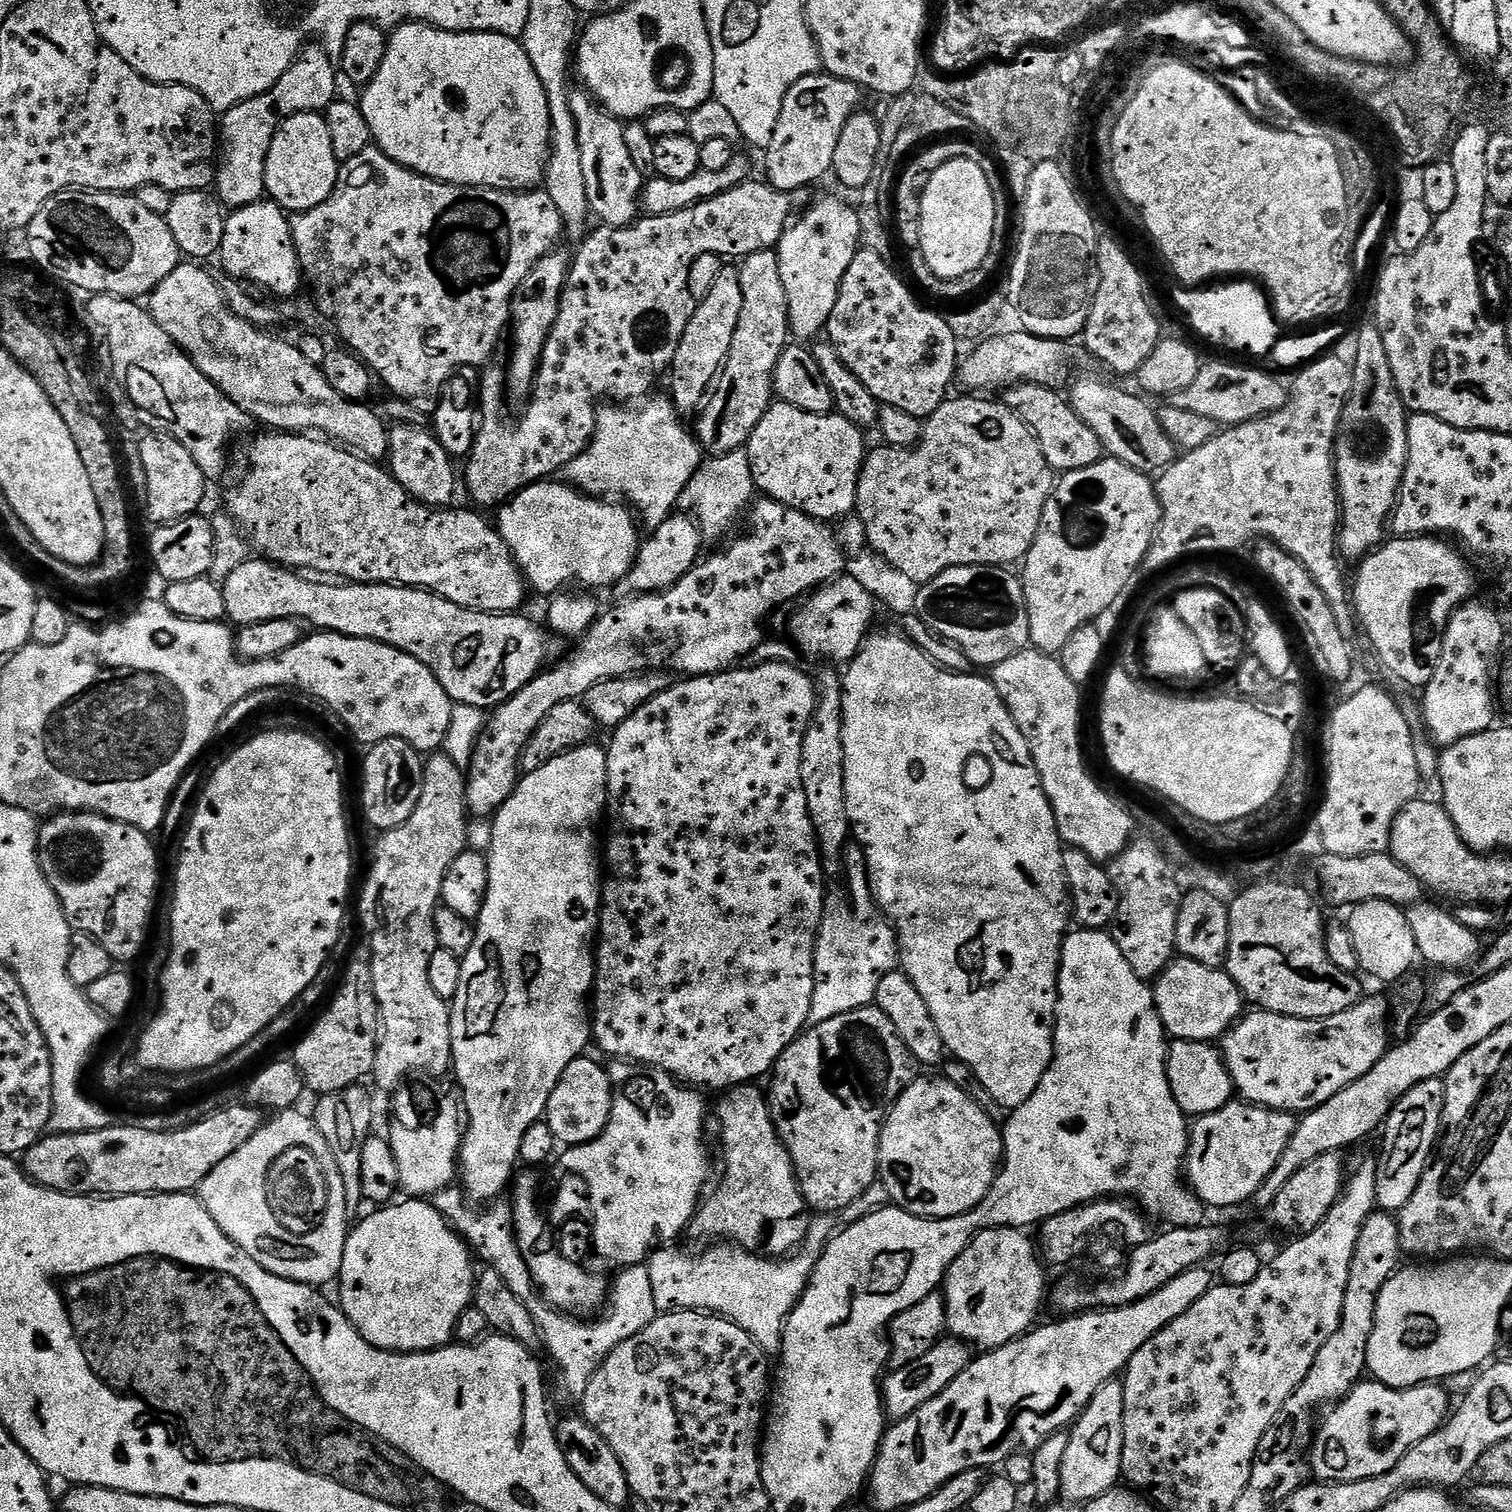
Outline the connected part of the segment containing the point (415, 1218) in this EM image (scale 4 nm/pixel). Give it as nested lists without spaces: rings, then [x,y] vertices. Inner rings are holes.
[[[404,1198],[404,1201],[402,1200],[377,1207],[357,1228],[355,1225],[349,1231],[346,1250],[342,1254],[342,1270],[338,1277],[338,1285],[340,1284],[338,1307],[344,1317],[358,1330],[358,1334],[362,1334],[362,1338],[367,1344],[372,1344],[387,1352],[429,1352],[435,1348],[443,1348],[445,1344],[453,1343],[456,1327],[462,1314],[467,1308],[473,1307],[478,1272],[477,1269],[472,1269],[474,1256],[464,1237],[444,1219],[442,1214],[438,1214],[438,1210],[432,1203],[424,1198]]]

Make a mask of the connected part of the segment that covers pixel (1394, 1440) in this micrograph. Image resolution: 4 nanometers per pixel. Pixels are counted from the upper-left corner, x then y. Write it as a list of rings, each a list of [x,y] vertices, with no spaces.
[[[1368,1378],[1353,1388],[1350,1395],[1344,1397],[1327,1413],[1324,1421],[1319,1421],[1314,1435],[1310,1441],[1310,1472],[1317,1481],[1331,1482],[1333,1484],[1345,1484],[1346,1482],[1358,1482],[1362,1478],[1378,1478],[1386,1474],[1410,1450],[1410,1446],[1418,1446],[1422,1438],[1430,1438],[1440,1429],[1441,1424],[1448,1419],[1448,1392],[1436,1382],[1419,1384],[1413,1388],[1391,1388],[1385,1384],[1378,1384]]]

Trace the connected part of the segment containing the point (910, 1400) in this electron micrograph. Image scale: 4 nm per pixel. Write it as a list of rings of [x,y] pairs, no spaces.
[[[942,1338],[918,1362],[910,1362],[910,1366],[889,1371],[882,1380],[882,1395],[884,1398],[884,1415],[889,1421],[905,1420],[918,1410],[918,1406],[926,1406],[930,1398],[938,1398],[962,1370],[971,1364],[974,1359],[974,1352],[964,1341],[955,1338]]]

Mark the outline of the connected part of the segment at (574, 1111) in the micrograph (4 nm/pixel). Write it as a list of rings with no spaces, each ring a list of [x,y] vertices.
[[[587,1055],[579,1056],[570,1066],[566,1066],[562,1078],[558,1078],[558,1086],[554,1086],[554,1094],[548,1099],[546,1123],[550,1130],[554,1130],[554,1138],[561,1145],[564,1144],[588,1144],[596,1140],[608,1128],[608,1119],[614,1116],[614,1089],[612,1077],[607,1067],[603,1068],[596,1060],[588,1060]]]

